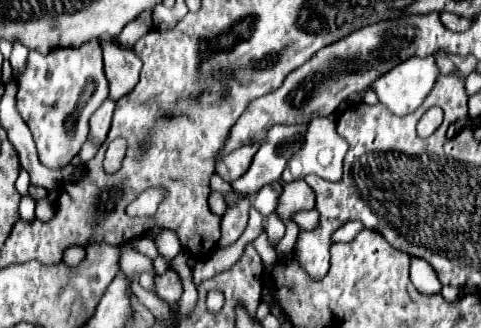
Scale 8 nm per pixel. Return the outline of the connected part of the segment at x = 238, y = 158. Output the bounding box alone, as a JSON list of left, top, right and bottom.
[215,144,259,180]

